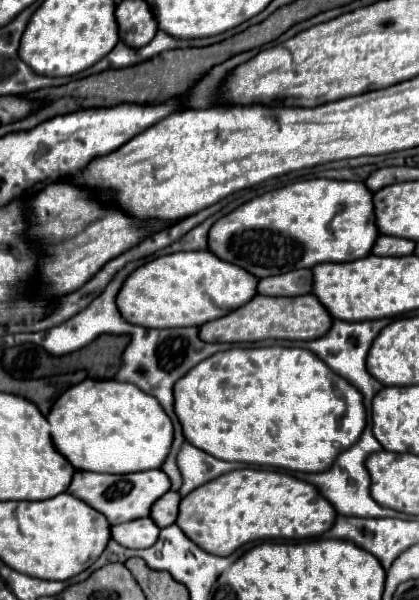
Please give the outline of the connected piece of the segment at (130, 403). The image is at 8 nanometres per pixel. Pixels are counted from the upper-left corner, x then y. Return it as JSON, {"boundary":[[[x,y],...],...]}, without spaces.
{"boundary":[[[84,380],[70,386],[52,404],[48,416],[54,448],[76,468],[88,472],[128,474],[160,468],[170,452],[174,428],[162,406],[134,384]]]}

